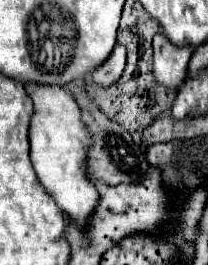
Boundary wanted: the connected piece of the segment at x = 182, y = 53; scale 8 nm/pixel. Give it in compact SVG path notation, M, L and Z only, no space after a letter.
M161 32L153 38L153 72L155 80L167 88L179 88L187 76L187 64L191 58L191 48L175 48L167 36Z

